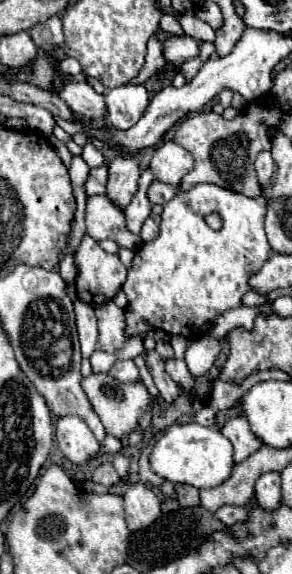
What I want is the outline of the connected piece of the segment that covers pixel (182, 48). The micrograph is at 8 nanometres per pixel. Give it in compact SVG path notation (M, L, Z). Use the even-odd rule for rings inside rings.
M183 35L183 37L169 37L165 39L163 43L163 55L165 55L165 61L171 63L171 65L177 65L181 67L187 59L193 59L199 55L199 41L195 41L193 37L189 35Z

